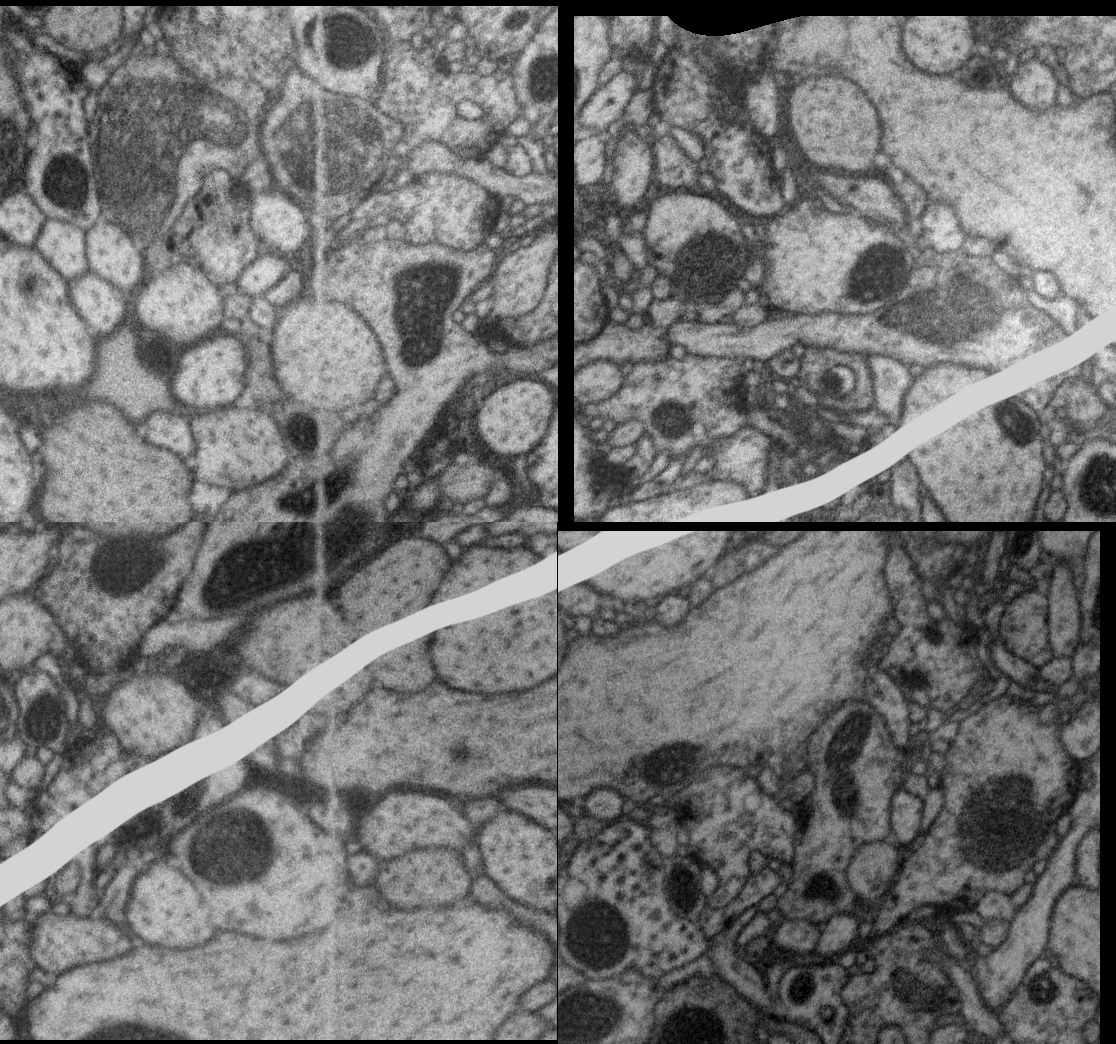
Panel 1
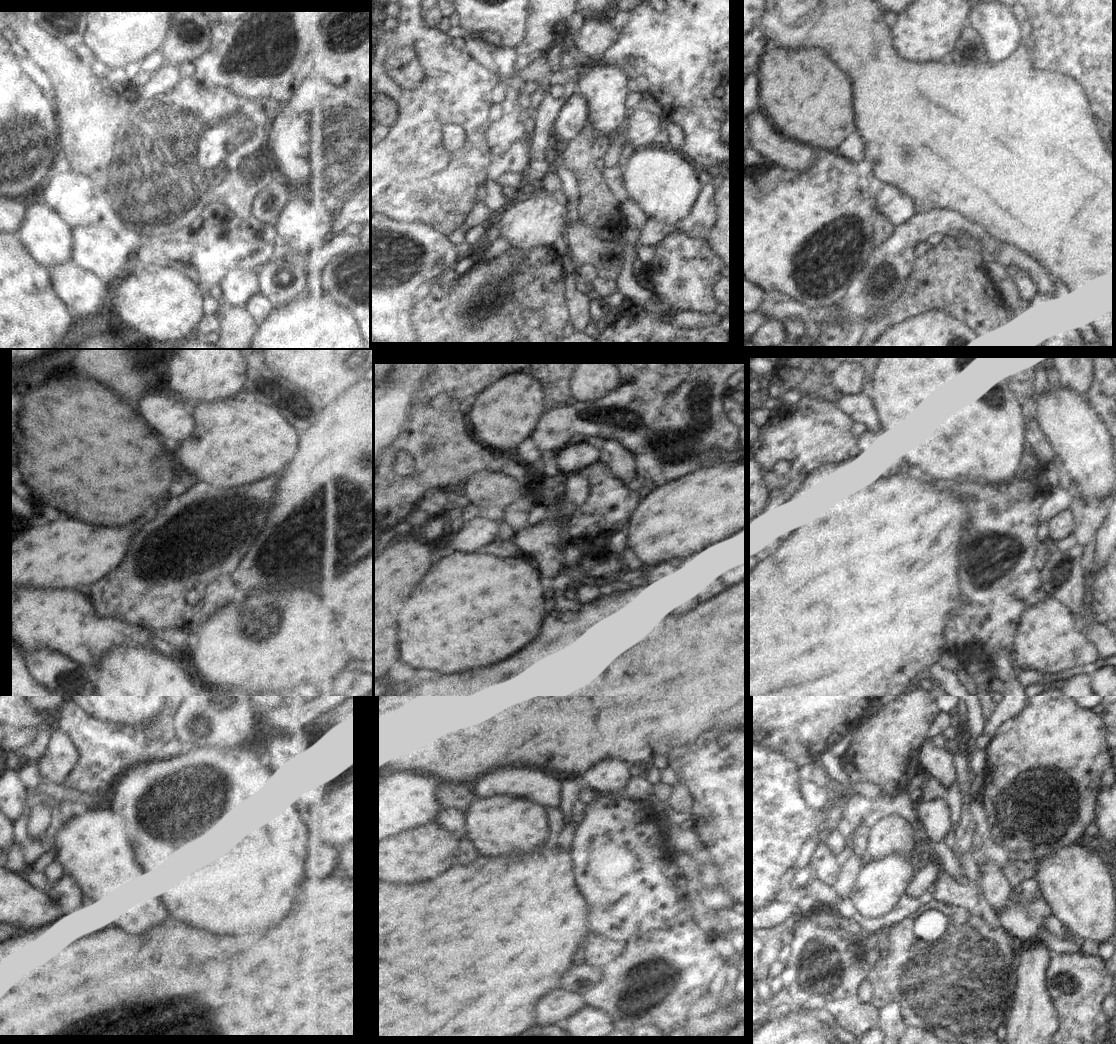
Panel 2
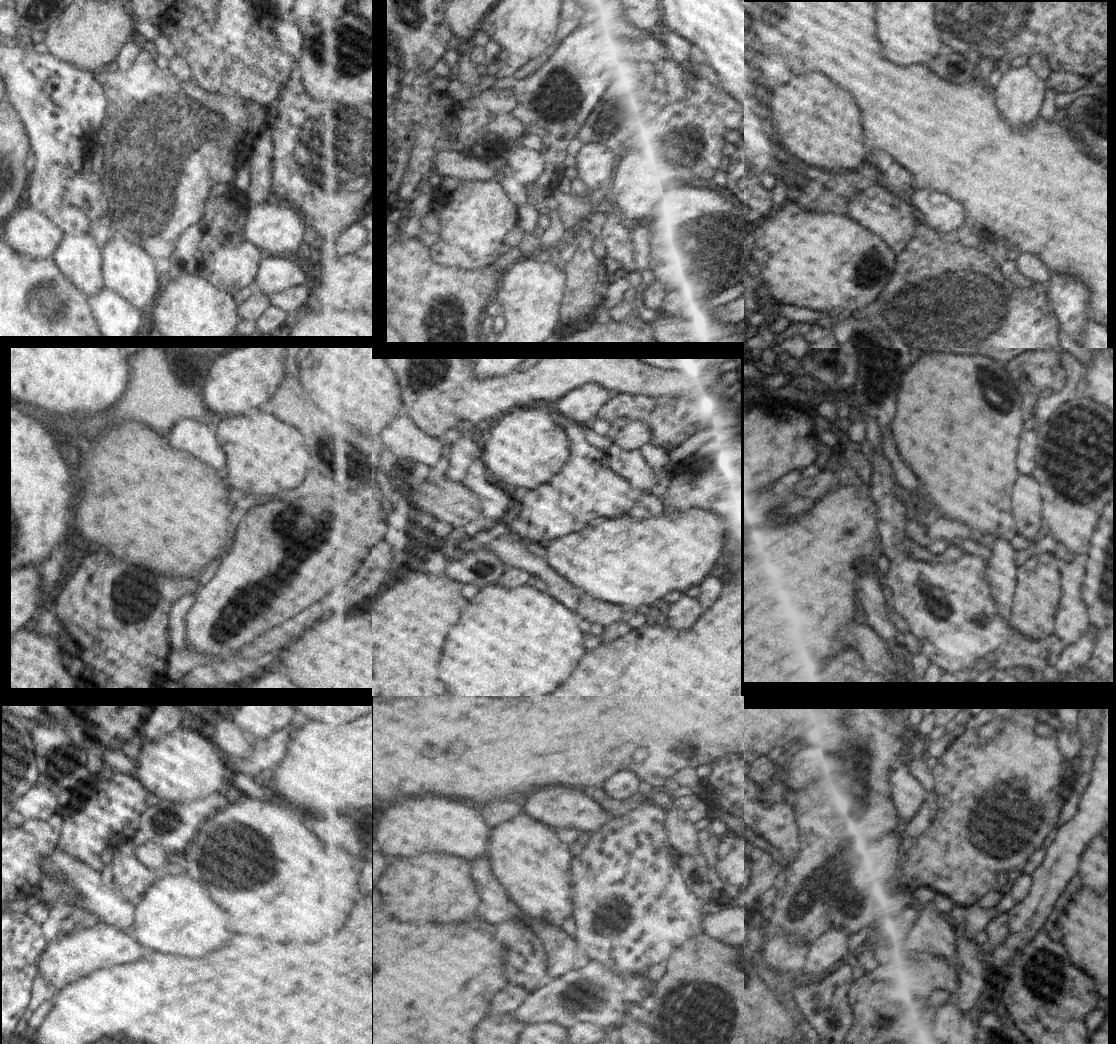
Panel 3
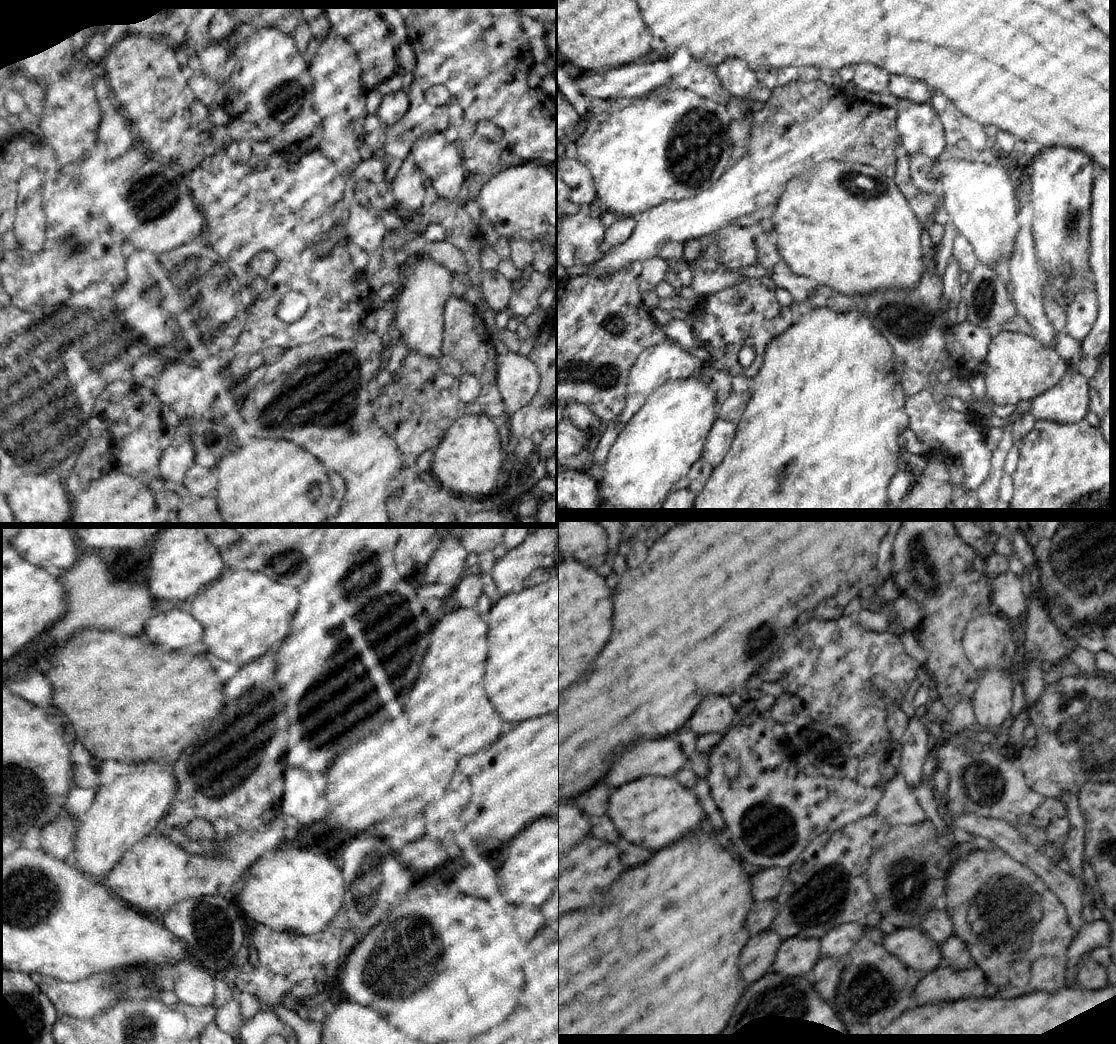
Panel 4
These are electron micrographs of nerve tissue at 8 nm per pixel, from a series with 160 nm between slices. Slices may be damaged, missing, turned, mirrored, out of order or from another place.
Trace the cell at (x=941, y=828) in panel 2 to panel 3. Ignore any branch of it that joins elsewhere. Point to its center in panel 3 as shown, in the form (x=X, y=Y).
(x=909, y=795)

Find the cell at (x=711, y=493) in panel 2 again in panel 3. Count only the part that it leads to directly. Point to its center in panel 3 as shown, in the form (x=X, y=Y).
(x=632, y=562)

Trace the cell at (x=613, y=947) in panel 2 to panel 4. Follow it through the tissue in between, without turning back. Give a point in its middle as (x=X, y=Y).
(x=768, y=883)

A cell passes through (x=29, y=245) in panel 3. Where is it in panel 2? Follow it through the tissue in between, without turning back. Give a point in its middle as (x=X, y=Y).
(x=5, y=215)

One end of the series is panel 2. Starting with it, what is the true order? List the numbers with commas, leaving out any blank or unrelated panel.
2, 4, 1, 3

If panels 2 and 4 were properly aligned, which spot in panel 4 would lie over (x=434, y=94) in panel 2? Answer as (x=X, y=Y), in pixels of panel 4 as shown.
(x=282, y=220)

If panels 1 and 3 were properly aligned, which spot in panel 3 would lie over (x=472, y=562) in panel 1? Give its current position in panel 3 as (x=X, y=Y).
(x=478, y=596)

